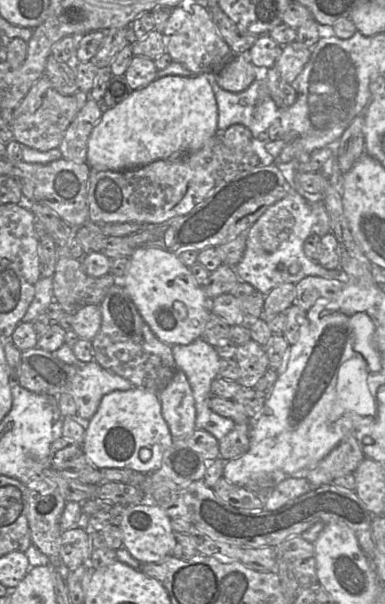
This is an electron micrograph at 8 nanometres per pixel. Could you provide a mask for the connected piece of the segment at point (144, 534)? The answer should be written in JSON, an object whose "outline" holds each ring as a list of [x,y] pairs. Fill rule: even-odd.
{"outline":[[[156,503],[126,506],[121,514],[119,524],[123,536],[122,545],[140,563],[158,562],[171,556],[176,544],[171,522],[171,518]]]}

